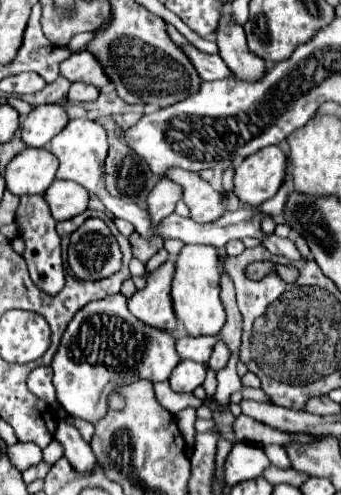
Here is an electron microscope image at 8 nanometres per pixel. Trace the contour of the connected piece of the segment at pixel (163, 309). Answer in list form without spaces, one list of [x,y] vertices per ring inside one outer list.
[[[173,259],[149,273],[147,285],[133,293],[129,299],[129,311],[149,327],[175,333],[177,321],[171,313],[171,277],[175,271]]]

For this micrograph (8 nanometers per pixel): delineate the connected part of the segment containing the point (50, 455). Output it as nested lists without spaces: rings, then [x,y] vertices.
[[[53,439],[51,445],[43,449],[43,461],[47,461],[47,463],[55,463],[55,461],[59,461],[59,459],[63,457],[63,453],[65,453],[63,445],[61,445],[57,439]]]

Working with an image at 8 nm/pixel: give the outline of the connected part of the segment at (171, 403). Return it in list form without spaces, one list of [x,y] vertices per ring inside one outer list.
[[[167,381],[155,383],[155,399],[159,401],[159,405],[163,409],[167,409],[173,415],[177,415],[185,407],[199,407],[201,405],[201,399],[197,399],[193,393],[175,393],[175,391],[171,391]]]

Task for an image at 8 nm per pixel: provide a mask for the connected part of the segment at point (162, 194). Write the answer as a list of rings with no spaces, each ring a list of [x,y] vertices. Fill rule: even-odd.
[[[161,177],[147,199],[151,221],[159,223],[167,215],[171,215],[181,197],[183,197],[183,187],[179,187],[179,183],[171,181],[169,177]]]

